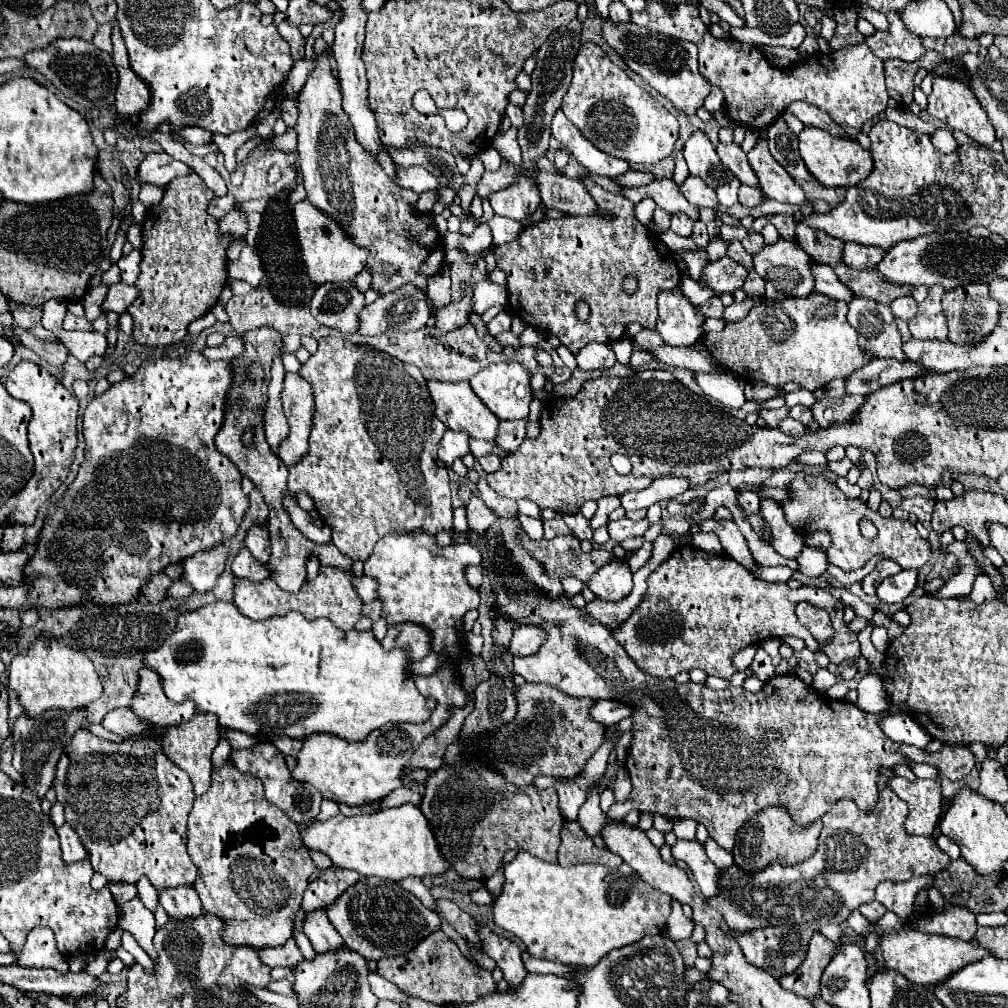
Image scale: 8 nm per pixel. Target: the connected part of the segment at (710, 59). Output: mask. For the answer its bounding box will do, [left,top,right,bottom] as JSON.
[633,1,889,139]

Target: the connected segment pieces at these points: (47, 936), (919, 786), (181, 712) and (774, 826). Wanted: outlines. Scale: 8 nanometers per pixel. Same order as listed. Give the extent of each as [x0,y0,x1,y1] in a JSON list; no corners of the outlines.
[[15,927,69,975],[889,777,941,835],[131,667,197,727],[733,805,823,871]]

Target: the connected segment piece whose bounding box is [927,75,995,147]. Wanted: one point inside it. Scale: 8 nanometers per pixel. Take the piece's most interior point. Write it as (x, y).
(951, 101)

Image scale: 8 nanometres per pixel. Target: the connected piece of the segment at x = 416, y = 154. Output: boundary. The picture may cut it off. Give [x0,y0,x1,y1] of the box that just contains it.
[393,145,463,193]

